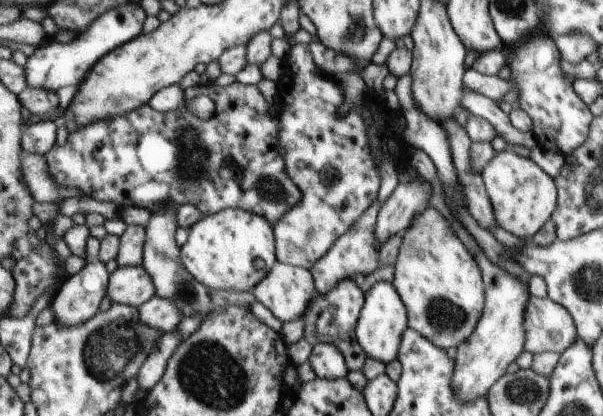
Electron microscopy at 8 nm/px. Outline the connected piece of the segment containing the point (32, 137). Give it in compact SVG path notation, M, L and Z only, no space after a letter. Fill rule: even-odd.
M44 121L26 127L23 136L24 150L46 156L58 143L59 126L59 121Z

